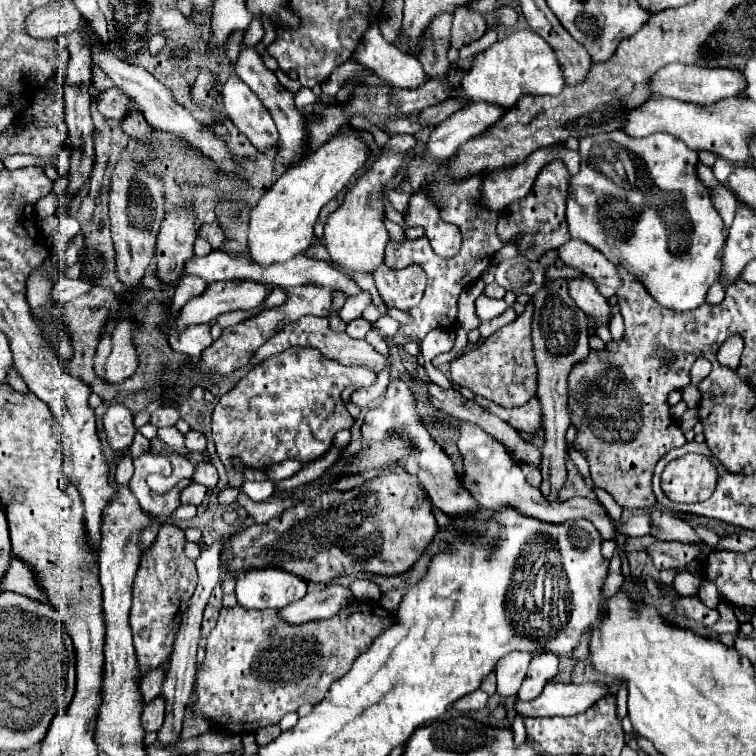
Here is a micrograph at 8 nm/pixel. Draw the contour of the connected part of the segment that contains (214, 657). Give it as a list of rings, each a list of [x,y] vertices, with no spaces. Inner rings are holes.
[[[353,602],[349,604],[349,608],[343,608],[333,618],[311,620],[305,624],[289,624],[277,612],[279,610],[247,610],[239,604],[233,608],[221,608],[217,626],[207,636],[205,662],[195,678],[195,714],[203,718],[207,716],[221,730],[233,734],[257,732],[257,728],[273,726],[285,714],[297,712],[301,704],[317,704],[321,698],[325,698],[329,686],[345,676],[355,658],[361,656],[373,644],[373,640],[393,624],[391,612],[375,604],[373,618],[373,610],[365,602]]]

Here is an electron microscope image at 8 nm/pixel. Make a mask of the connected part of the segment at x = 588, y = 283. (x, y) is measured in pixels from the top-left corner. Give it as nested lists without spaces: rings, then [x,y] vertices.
[[[567,278],[567,288],[569,288],[569,296],[575,302],[575,306],[597,320],[597,336],[605,344],[609,344],[611,334],[607,328],[607,320],[609,320],[611,308],[607,304],[607,300],[599,294],[593,280],[589,280],[589,278]]]

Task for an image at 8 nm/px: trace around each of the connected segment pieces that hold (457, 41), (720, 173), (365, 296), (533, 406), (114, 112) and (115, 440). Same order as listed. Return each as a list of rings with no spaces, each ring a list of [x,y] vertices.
[[[469,4],[455,8],[453,12],[453,26],[451,26],[451,48],[463,48],[475,40],[479,40],[487,30],[487,22],[481,12],[473,10]]]
[[[717,158],[715,166],[711,166],[711,168],[713,168],[713,174],[715,174],[717,182],[723,184],[723,186],[727,186],[727,176],[729,176],[729,172],[733,170],[733,164],[729,164],[729,162],[723,160],[723,158]]]
[[[363,292],[361,296],[351,296],[351,298],[347,298],[347,302],[337,310],[337,314],[339,314],[339,318],[341,318],[345,324],[349,324],[351,320],[359,318],[361,312],[363,312],[363,308],[369,306],[369,304],[371,304],[369,292]]]
[[[477,396],[475,402],[481,404],[483,408],[487,408],[487,412],[499,416],[501,420],[505,420],[507,424],[511,424],[513,428],[517,428],[517,430],[523,430],[523,432],[541,430],[539,400],[537,400],[537,398],[529,400],[529,402],[527,402],[525,406],[521,406],[521,408],[503,408],[503,406],[493,404],[491,400],[487,400],[487,398],[483,398],[483,396]]]
[[[109,88],[97,94],[97,110],[107,120],[121,122],[121,118],[127,114],[129,108],[135,108],[135,102],[125,92],[119,92],[119,88]]]
[[[111,406],[103,416],[103,424],[105,424],[105,432],[113,448],[113,454],[127,450],[137,432],[133,426],[131,412],[125,406]]]

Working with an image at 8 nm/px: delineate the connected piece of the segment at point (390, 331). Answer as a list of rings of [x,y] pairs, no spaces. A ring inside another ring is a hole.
[[[381,316],[381,318],[373,324],[373,328],[375,328],[375,330],[379,330],[383,336],[393,336],[393,334],[397,332],[399,324],[397,324],[391,316]]]

